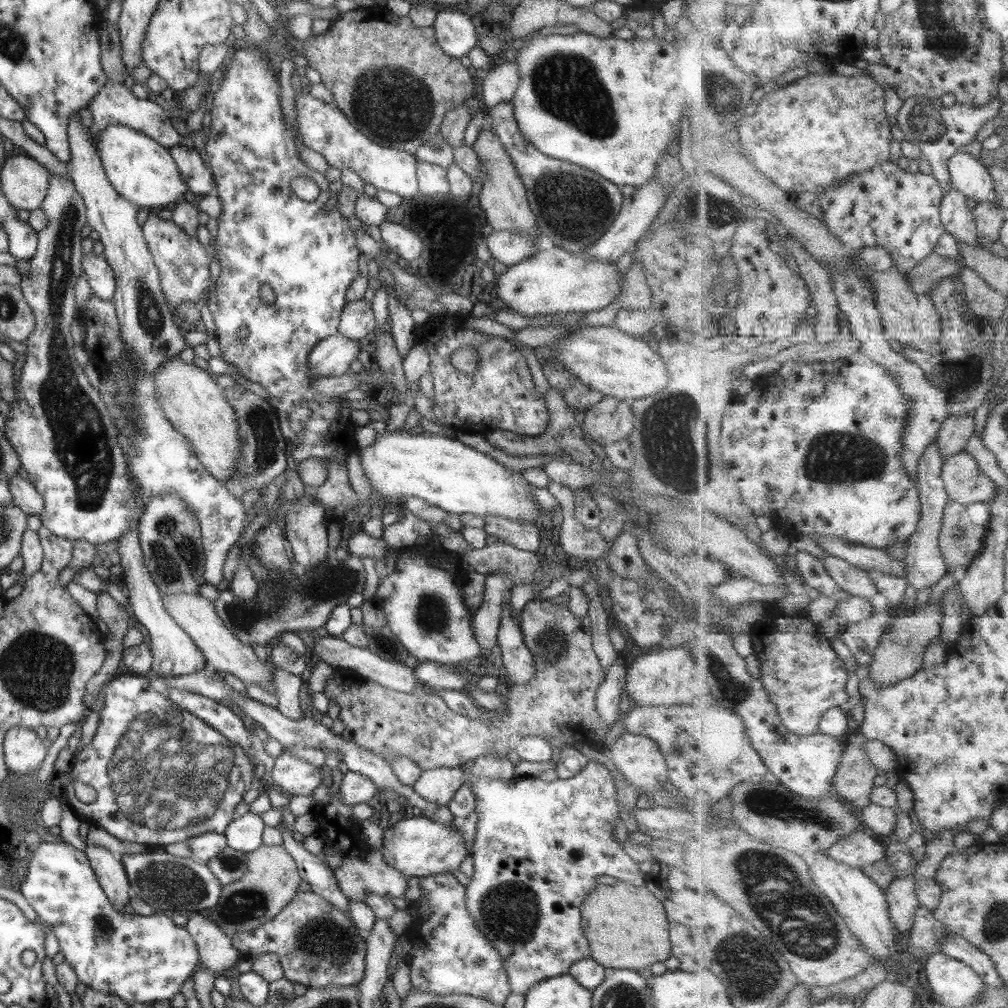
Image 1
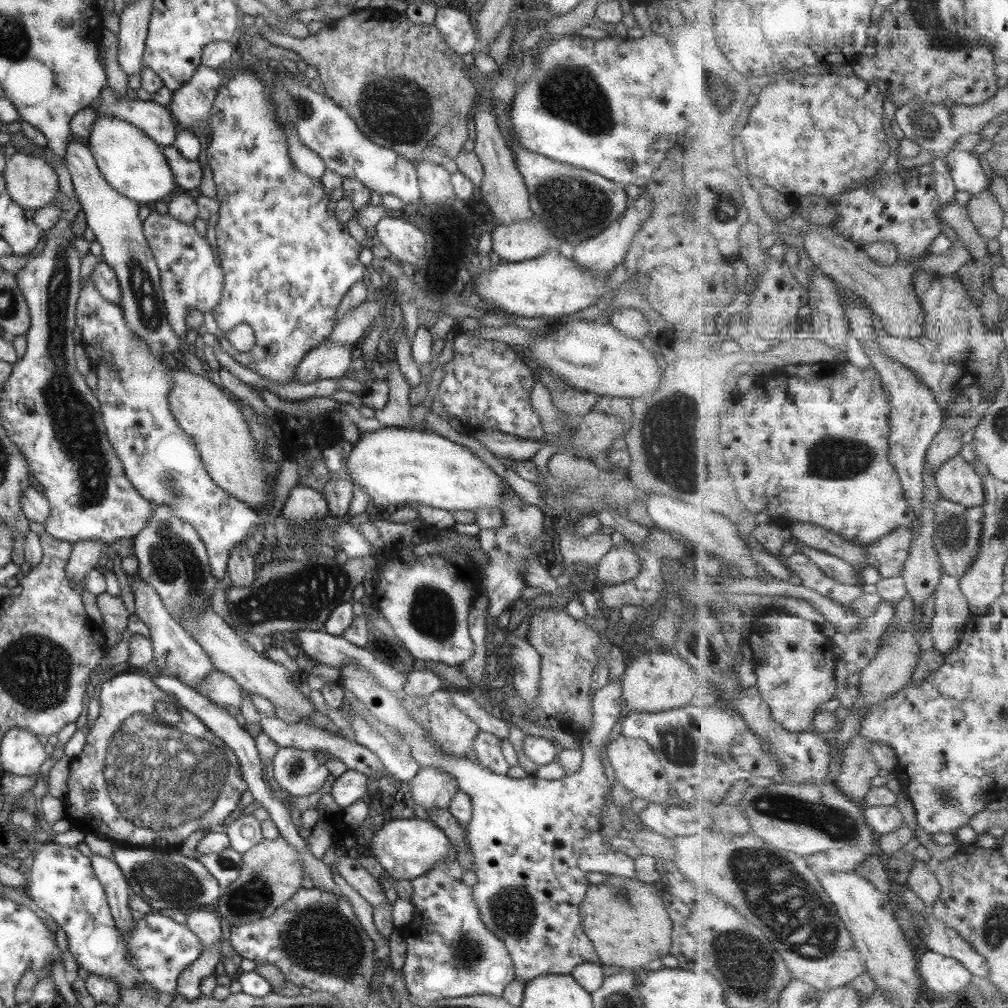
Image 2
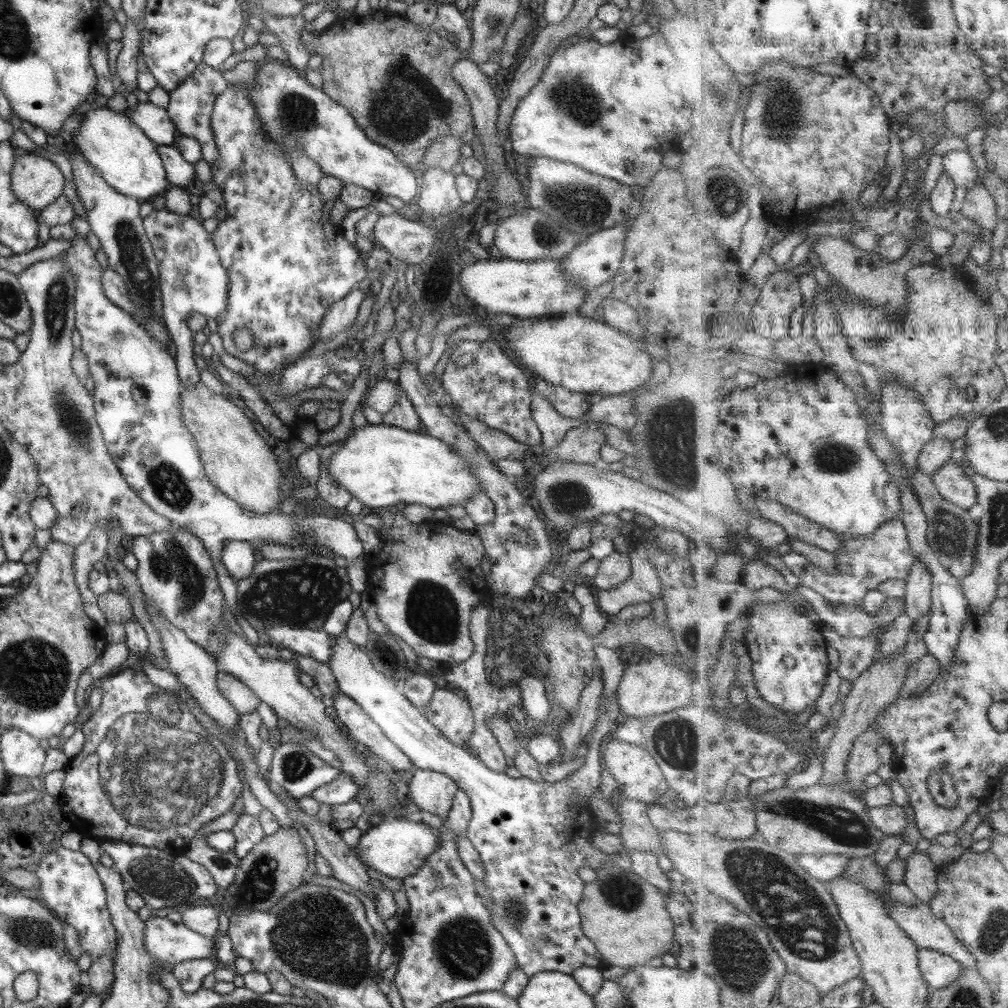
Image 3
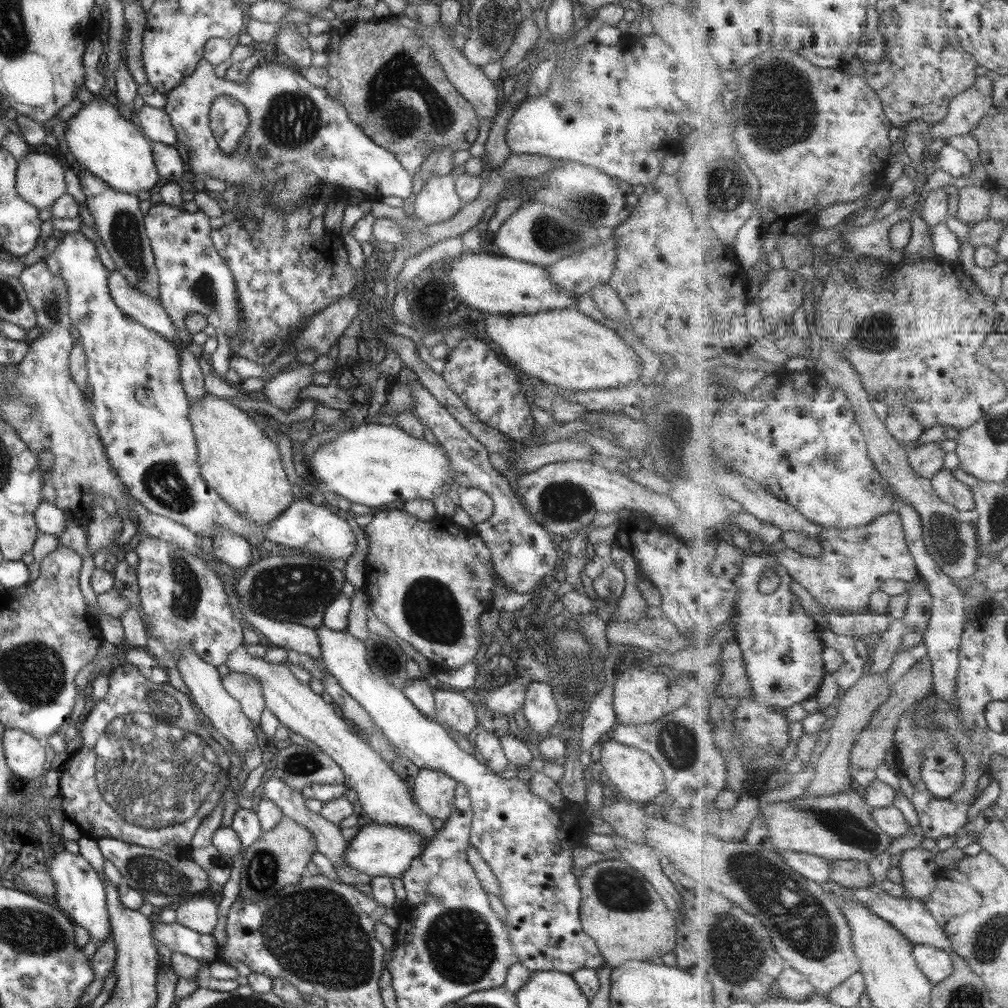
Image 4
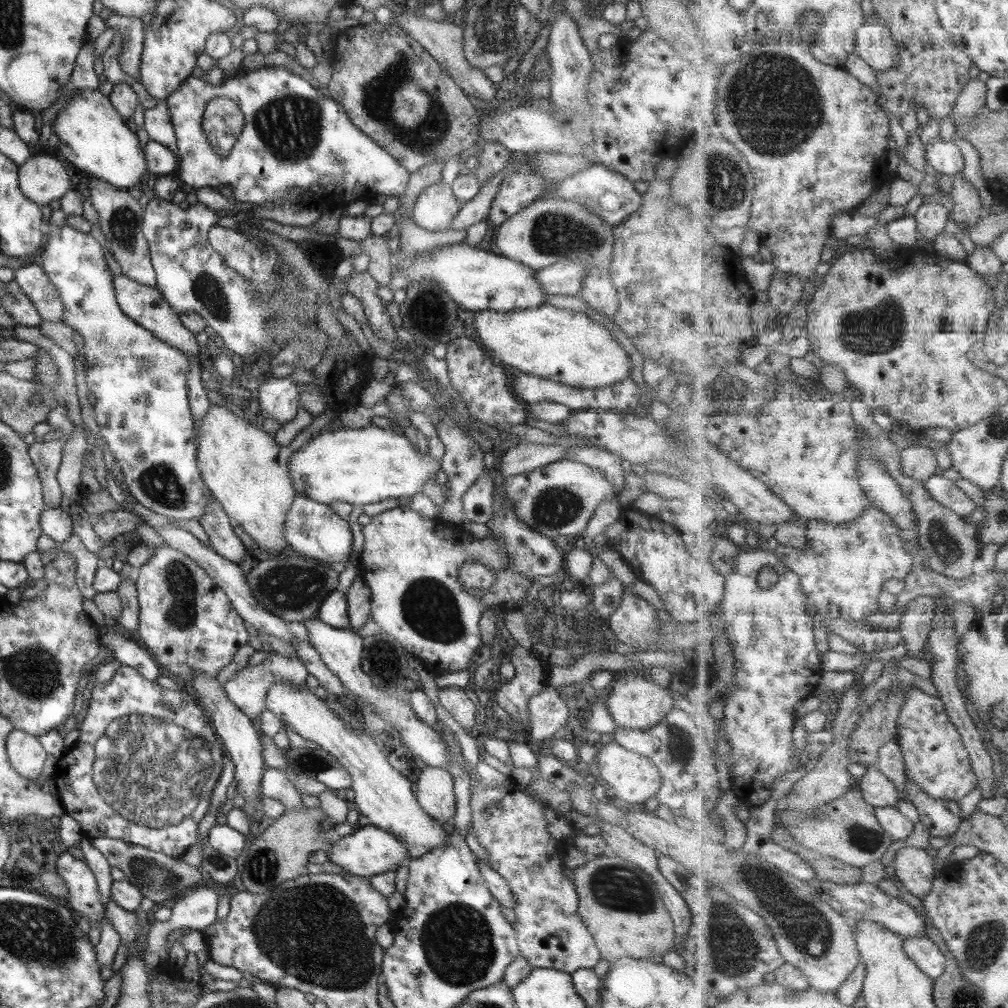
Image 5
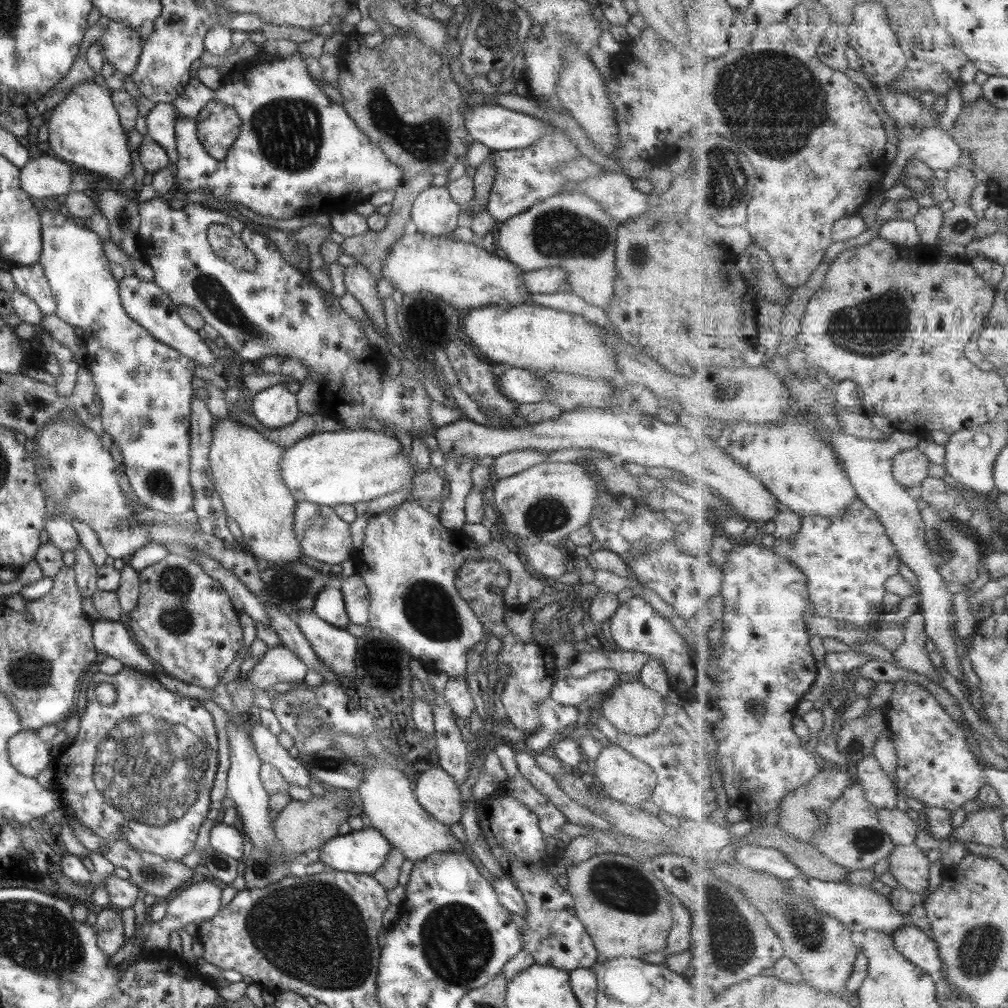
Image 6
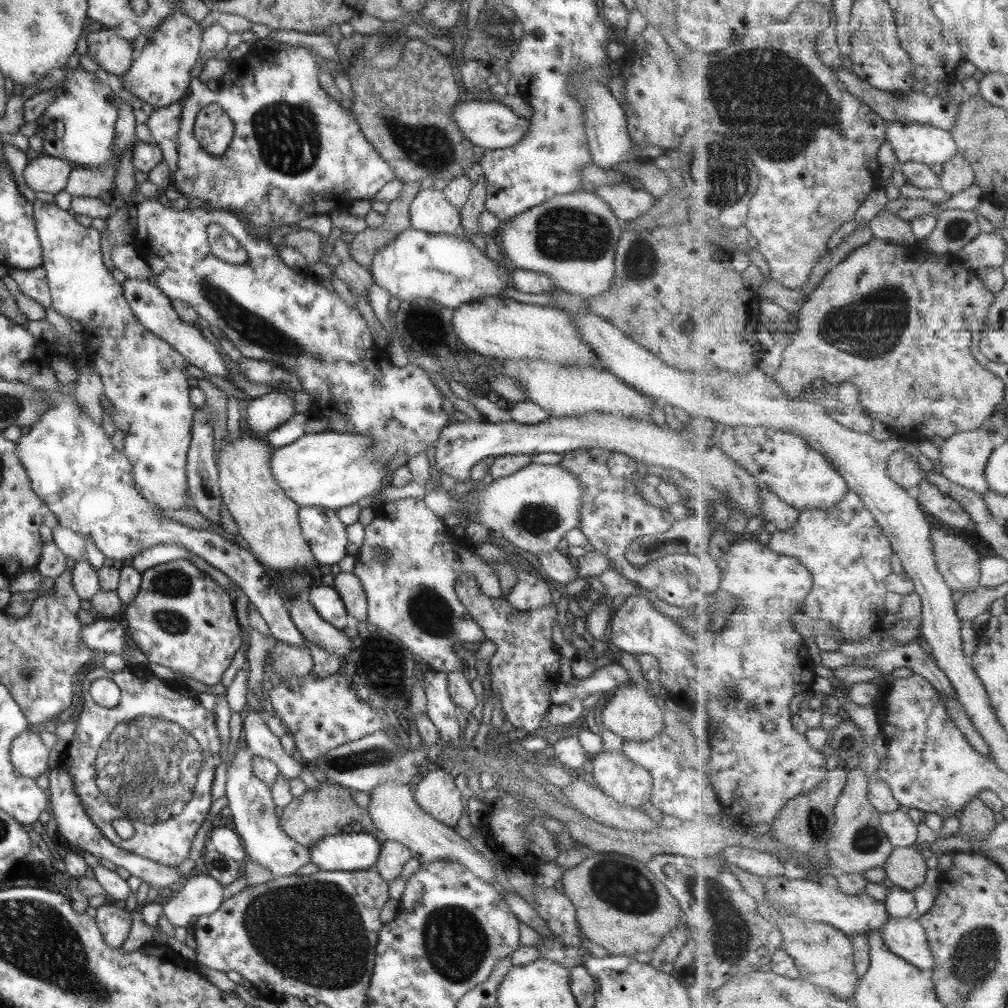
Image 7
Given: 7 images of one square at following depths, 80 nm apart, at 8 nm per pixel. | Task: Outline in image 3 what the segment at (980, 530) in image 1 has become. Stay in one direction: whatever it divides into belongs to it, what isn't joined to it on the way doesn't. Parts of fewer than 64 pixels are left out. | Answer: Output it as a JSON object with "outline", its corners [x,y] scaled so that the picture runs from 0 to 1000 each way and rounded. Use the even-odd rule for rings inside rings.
{"outline":[[[915,467],[907,471],[905,478],[906,485],[912,491],[916,506],[919,508],[920,518],[922,518],[922,542],[943,570],[953,575],[957,574],[965,568],[967,552],[970,549],[972,504],[969,502],[968,504],[957,505],[938,496],[932,489],[926,473],[918,471]]]}

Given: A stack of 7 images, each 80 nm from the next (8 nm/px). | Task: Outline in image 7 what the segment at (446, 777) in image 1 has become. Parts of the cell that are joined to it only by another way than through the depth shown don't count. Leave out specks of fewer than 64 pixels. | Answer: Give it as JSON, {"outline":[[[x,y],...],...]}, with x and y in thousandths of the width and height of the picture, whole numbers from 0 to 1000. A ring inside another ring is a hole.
{"outline":[[[427,760],[409,789],[414,800],[434,815],[448,822],[453,817],[459,798],[445,767]]]}

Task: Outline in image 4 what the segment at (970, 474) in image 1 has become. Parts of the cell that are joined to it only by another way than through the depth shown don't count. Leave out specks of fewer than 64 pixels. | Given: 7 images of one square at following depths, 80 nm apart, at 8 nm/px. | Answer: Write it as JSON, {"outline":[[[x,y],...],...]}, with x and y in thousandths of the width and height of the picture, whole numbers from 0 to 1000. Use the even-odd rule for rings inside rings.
{"outline":[[[934,466],[924,478],[932,493],[953,507],[968,506],[966,488],[945,472],[947,466]]]}

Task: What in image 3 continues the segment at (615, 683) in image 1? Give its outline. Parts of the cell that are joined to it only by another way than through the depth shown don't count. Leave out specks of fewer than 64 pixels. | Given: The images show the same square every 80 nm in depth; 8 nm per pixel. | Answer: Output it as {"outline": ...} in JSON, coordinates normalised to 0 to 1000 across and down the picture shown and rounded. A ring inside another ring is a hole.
{"outline":[[[356,602],[349,605],[348,611],[344,616],[342,625],[340,629],[332,632],[329,632],[329,646],[325,651],[325,656],[323,660],[326,662],[328,669],[331,671],[333,681],[335,685],[340,688],[343,688],[345,691],[348,691],[348,694],[351,694],[354,697],[362,709],[370,715],[376,722],[377,725],[384,731],[384,734],[387,734],[405,753],[410,761],[410,763],[418,763],[418,764],[426,764],[434,767],[438,767],[443,769],[453,780],[457,783],[465,793],[466,803],[467,803],[467,812],[464,815],[464,820],[462,823],[461,830],[462,832],[469,838],[469,841],[472,843],[475,848],[476,854],[480,859],[480,869],[479,876],[482,879],[485,889],[487,891],[487,900],[481,901],[483,903],[483,907],[485,908],[485,915],[491,921],[491,924],[497,927],[500,935],[505,938],[508,946],[512,952],[512,960],[515,961],[515,964],[519,964],[523,970],[527,969],[529,966],[539,965],[539,964],[553,964],[556,966],[566,967],[568,962],[575,960],[576,958],[584,958],[586,960],[597,959],[598,952],[596,947],[592,945],[592,942],[589,940],[589,938],[577,927],[575,923],[575,910],[572,903],[572,897],[576,894],[577,890],[577,881],[579,875],[572,870],[571,863],[576,859],[582,859],[588,863],[606,858],[607,860],[612,860],[613,862],[624,864],[625,855],[622,850],[622,847],[618,847],[613,850],[609,850],[606,852],[601,852],[602,847],[599,847],[593,841],[590,841],[586,835],[584,834],[584,821],[582,821],[582,813],[586,813],[586,823],[590,825],[592,823],[593,818],[588,814],[587,810],[583,806],[583,794],[584,788],[588,786],[588,784],[593,783],[594,778],[594,767],[597,764],[596,759],[594,758],[594,747],[596,747],[596,742],[599,737],[596,737],[596,733],[602,731],[602,726],[604,724],[604,720],[608,716],[611,715],[612,709],[614,708],[614,702],[611,700],[611,691],[610,687],[609,690],[603,694],[603,696],[599,696],[599,694],[594,694],[597,696],[596,702],[598,702],[598,707],[596,709],[591,710],[590,719],[588,719],[588,723],[584,726],[585,734],[580,736],[581,740],[581,749],[579,751],[579,757],[573,763],[569,764],[564,770],[561,773],[557,773],[550,777],[544,777],[543,775],[537,776],[529,776],[525,772],[521,772],[516,770],[515,772],[505,772],[501,767],[494,767],[488,764],[485,764],[479,756],[477,756],[471,749],[468,749],[464,743],[461,743],[459,740],[451,740],[447,735],[444,735],[429,718],[424,715],[424,712],[420,712],[420,708],[415,702],[410,702],[409,697],[407,697],[398,688],[396,683],[396,677],[391,676],[391,674],[387,674],[381,672],[377,667],[370,665],[368,657],[366,657],[366,652],[363,650],[361,640],[366,634],[367,626],[362,618],[362,612],[360,612],[360,608],[356,604]],[[566,801],[569,801],[570,804],[575,804],[574,809],[571,813],[566,811]]]}

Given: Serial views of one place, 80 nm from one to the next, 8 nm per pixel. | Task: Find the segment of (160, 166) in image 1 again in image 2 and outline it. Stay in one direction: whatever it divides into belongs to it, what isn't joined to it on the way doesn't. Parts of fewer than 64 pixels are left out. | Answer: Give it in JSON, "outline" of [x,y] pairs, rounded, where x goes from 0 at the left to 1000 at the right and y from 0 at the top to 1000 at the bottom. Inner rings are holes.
{"outline":[[[95,113],[83,141],[106,183],[138,204],[151,204],[154,200],[164,199],[179,188],[172,179],[159,145],[122,118]]]}

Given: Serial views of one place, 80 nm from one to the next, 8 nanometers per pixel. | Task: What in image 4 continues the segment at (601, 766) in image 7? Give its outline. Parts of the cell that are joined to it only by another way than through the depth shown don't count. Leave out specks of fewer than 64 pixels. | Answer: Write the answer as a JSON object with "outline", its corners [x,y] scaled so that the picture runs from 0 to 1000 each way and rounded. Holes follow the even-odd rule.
{"outline":[[[608,734],[598,736],[594,746],[592,757],[600,767],[601,777],[607,781],[612,790],[643,801],[643,797],[650,790],[657,789],[661,776],[653,758],[643,748]]]}

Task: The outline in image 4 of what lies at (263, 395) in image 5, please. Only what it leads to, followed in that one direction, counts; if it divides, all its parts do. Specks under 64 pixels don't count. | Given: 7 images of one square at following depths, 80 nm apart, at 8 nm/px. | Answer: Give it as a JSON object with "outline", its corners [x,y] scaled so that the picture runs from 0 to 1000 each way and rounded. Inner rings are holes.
{"outline":[[[308,361],[295,362],[289,368],[278,368],[266,376],[258,388],[269,403],[273,403],[275,407],[286,407],[294,399],[296,389],[310,380],[307,374],[311,369]]]}

